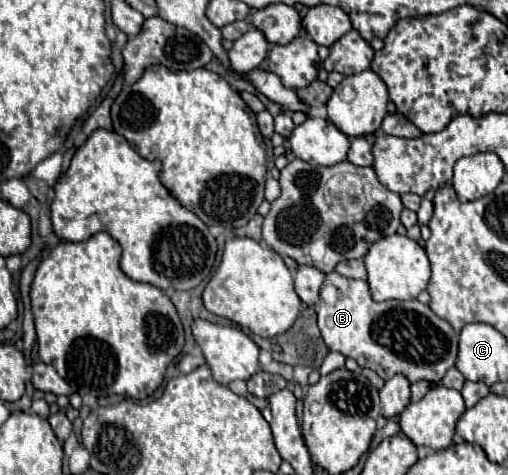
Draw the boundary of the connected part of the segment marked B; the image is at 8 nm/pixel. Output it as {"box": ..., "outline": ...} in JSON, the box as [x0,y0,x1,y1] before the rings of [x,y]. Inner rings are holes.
{"box":[316,271,458,383],"outline":[[[332,271],[320,287],[320,303],[316,311],[326,347],[344,357],[352,357],[360,367],[376,371],[382,379],[402,373],[410,383],[420,379],[438,383],[456,361],[458,335],[418,299],[376,303],[368,295],[366,281],[348,279]]]}

